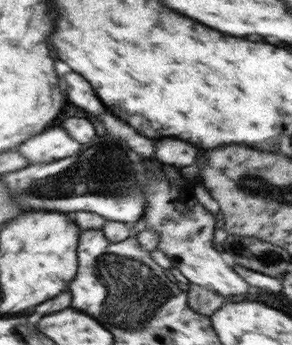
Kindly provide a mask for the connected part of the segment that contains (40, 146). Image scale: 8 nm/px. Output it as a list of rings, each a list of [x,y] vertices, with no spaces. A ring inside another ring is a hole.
[[[62,126],[49,129],[33,139],[27,139],[23,147],[17,147],[31,164],[43,164],[75,156],[81,151],[82,143],[75,140]]]

